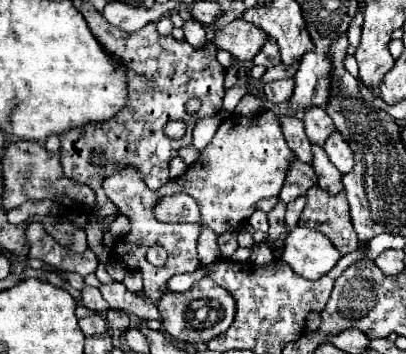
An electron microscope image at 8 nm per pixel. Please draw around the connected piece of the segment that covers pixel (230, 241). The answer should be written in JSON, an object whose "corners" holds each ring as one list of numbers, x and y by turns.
{"corners":[[224,233,218,237,218,245,220,245,220,253,222,257,230,257,236,249,238,249,238,243,236,243,236,235,234,233]]}

